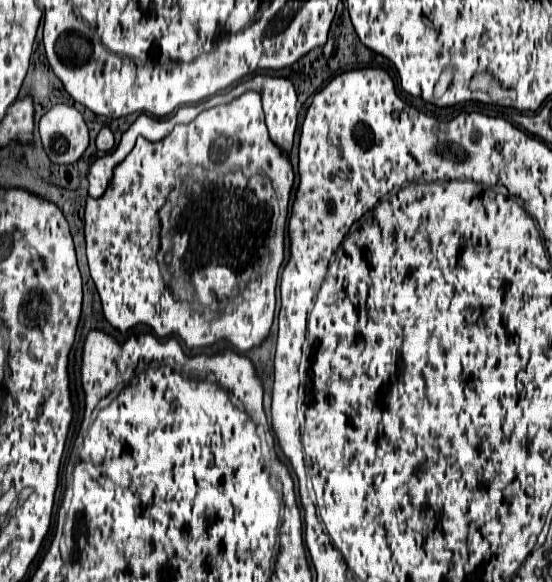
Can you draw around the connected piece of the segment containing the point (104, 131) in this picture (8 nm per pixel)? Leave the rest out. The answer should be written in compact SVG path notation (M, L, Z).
M101 128L99 136L97 136L97 148L99 148L99 150L103 150L103 152L109 152L113 146L115 146L113 132L111 132L109 128Z

